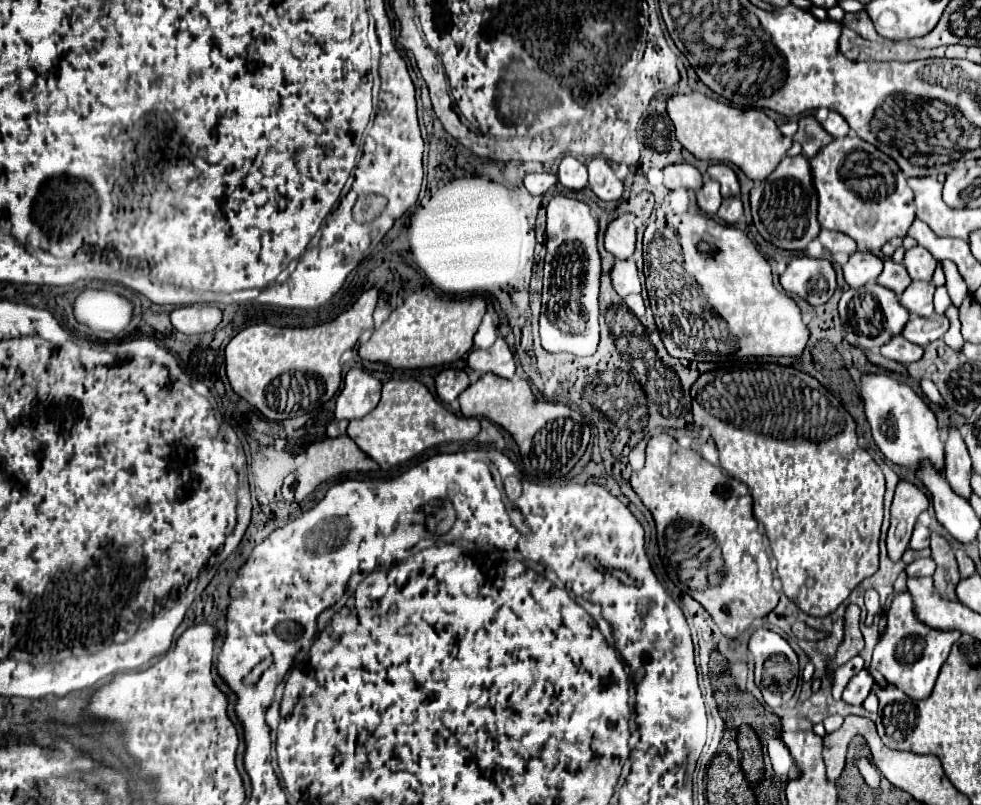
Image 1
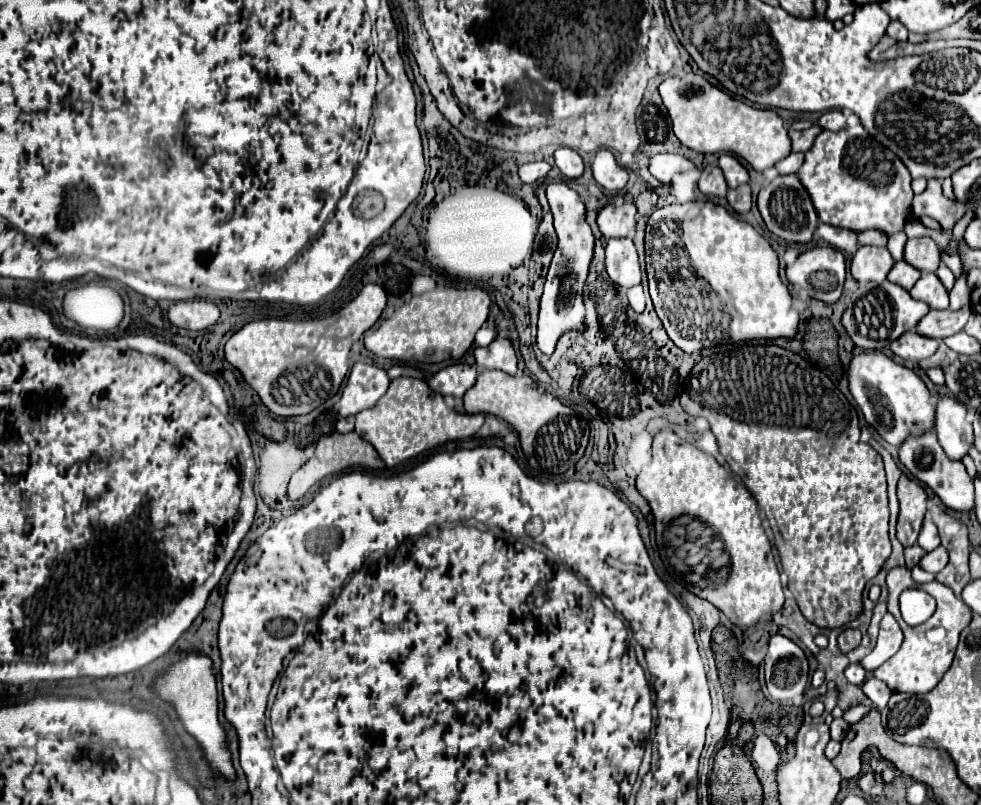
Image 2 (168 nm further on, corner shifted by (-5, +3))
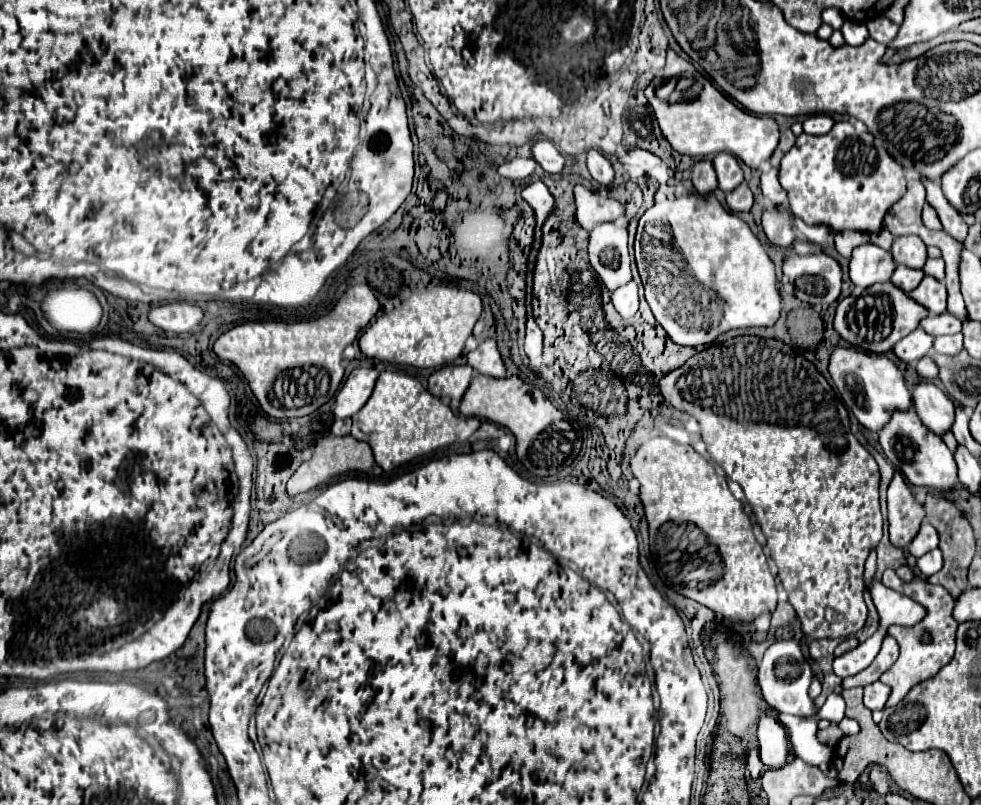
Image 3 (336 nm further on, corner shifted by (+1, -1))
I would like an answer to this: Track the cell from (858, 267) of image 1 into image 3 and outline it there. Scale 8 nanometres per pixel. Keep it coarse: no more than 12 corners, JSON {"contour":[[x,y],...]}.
{"contour":[[856,246],[850,280],[868,288],[890,280],[896,264],[888,250]]}

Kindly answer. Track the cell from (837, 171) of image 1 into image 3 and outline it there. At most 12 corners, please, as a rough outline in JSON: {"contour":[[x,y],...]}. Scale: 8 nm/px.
{"contour":[[842,120],[780,164],[794,216],[878,232],[902,166]]}

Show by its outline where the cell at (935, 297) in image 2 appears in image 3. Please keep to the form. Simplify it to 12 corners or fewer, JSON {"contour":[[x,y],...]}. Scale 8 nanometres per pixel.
{"contour":[[932,276],[908,292],[932,314],[946,310],[946,286]]}

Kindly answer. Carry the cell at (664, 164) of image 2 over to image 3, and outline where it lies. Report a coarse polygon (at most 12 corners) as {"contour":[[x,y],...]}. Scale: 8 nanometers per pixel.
{"contour":[[630,150],[624,164],[634,164],[646,174],[662,160],[646,150]]}

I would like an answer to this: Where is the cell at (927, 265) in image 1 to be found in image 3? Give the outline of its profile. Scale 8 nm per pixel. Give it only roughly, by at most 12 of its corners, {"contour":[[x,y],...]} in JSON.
{"contour":[[900,236],[890,248],[896,264],[922,270],[928,254],[918,236]]}

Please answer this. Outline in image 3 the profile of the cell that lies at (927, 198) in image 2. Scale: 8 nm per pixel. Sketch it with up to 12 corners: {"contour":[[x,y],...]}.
{"contour":[[924,204],[922,222],[930,230],[942,230],[938,214]]}

